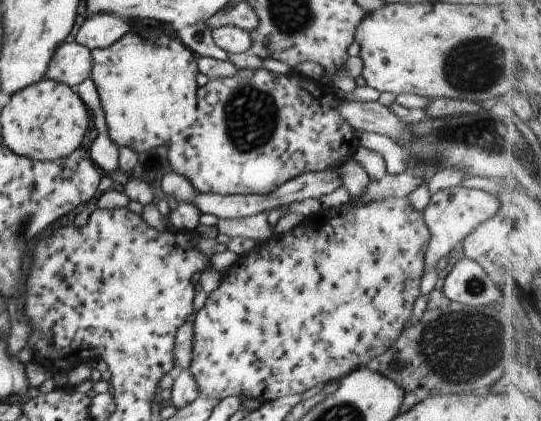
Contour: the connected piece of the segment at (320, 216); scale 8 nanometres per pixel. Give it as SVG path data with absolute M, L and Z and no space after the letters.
M389 197L357 205L348 202L335 208L321 207L316 213L303 216L294 232L273 232L269 238L265 244L257 246L248 254L245 252L233 257L231 263L223 268L217 288L206 294L203 306L195 312L188 371L195 381L201 399L212 398L220 401L227 396L238 396L239 399L255 398L262 404L291 394L302 394L313 386L342 379L351 371L365 367L371 359L384 353L396 341L411 318L413 301L421 294L424 254L430 232L423 222L422 212L415 210L406 197Z

